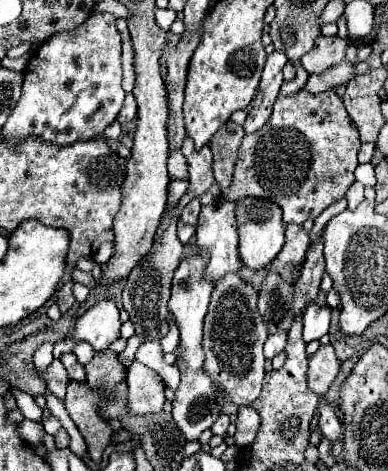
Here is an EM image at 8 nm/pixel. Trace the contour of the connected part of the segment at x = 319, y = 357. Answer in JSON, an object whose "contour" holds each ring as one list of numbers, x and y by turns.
{"contour":[[325,344,321,346,311,358,309,358,309,372,307,372,307,386,311,392,323,396,329,386,333,384,335,376,339,374,341,362,337,360,333,346]]}

